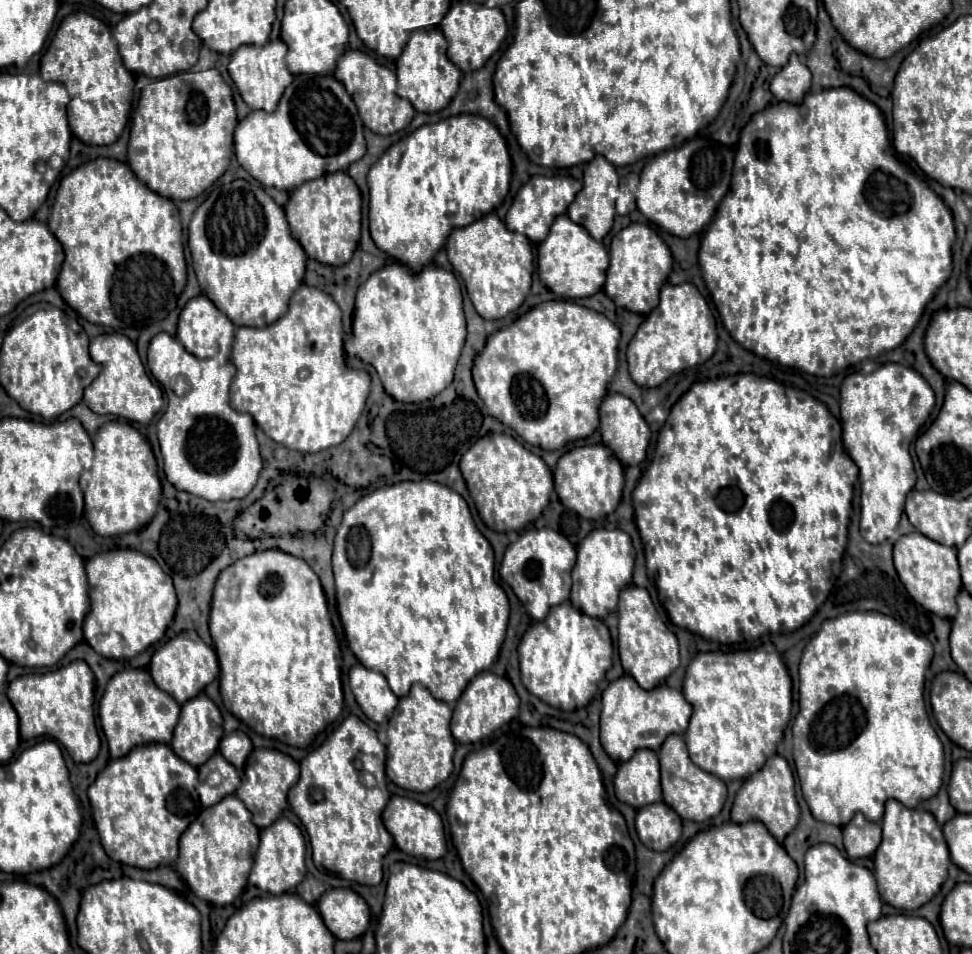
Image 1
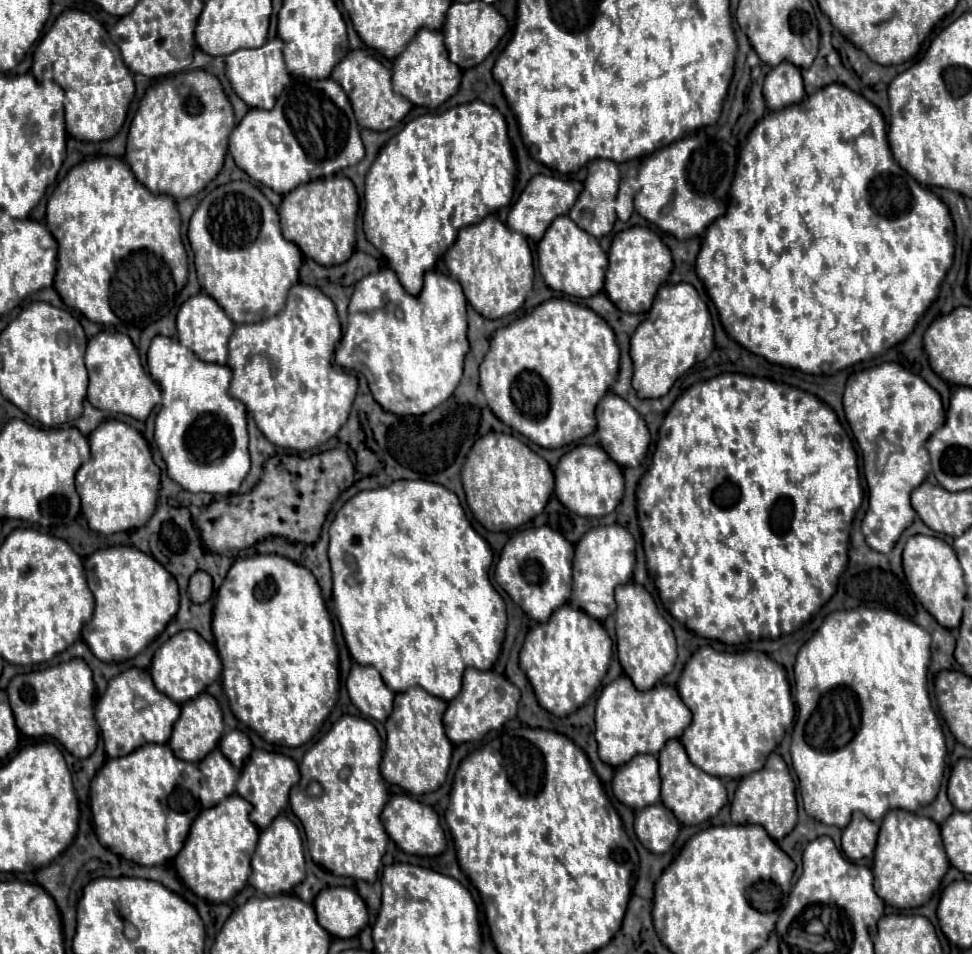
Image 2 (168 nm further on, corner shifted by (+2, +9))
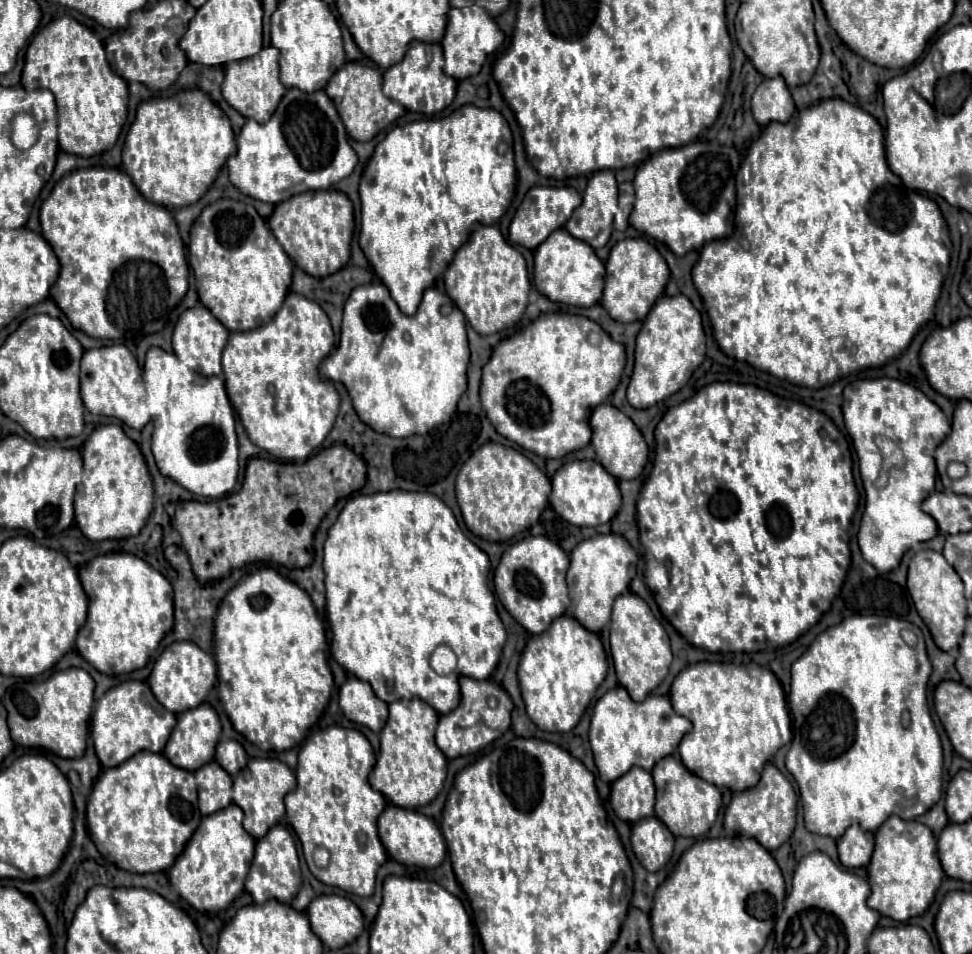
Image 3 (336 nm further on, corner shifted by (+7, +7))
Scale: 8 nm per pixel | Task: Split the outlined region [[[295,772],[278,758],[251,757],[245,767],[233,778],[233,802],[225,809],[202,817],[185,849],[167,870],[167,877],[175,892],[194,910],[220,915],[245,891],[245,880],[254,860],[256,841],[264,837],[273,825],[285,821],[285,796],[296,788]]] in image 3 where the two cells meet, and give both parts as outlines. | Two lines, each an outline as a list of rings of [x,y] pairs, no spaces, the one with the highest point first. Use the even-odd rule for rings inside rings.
[[[251,757],[245,767],[233,778],[233,802],[244,813],[243,826],[254,839],[266,835],[273,825],[285,821],[285,796],[296,788],[295,772],[278,758]]]
[[[232,802],[225,809],[202,817],[185,849],[167,870],[175,892],[194,910],[220,915],[245,891],[245,880],[254,860],[256,839],[245,831],[244,813]]]

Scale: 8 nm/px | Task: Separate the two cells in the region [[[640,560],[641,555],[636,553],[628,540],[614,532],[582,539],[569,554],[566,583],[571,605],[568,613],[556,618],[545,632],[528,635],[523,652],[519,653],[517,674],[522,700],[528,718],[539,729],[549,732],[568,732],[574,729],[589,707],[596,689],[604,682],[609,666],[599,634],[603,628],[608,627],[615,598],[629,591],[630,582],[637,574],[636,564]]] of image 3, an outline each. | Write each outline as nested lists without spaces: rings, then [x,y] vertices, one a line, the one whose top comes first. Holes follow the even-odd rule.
[[[614,532],[582,539],[569,554],[566,583],[571,605],[568,613],[592,633],[600,634],[611,620],[615,598],[629,591],[640,560],[641,555],[636,553],[628,540]]]
[[[565,613],[556,618],[545,632],[526,638],[523,652],[519,653],[517,674],[528,718],[543,731],[571,731],[608,672],[607,654],[599,634],[592,633],[571,614]]]

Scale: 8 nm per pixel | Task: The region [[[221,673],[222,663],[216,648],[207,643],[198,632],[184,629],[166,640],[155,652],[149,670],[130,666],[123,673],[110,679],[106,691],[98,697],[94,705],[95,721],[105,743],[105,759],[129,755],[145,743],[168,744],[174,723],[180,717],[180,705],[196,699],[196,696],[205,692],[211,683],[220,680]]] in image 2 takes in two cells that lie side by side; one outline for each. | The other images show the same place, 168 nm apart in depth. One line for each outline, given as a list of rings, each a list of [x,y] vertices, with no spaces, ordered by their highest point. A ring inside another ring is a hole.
[[[184,629],[161,645],[148,671],[157,690],[180,706],[188,700],[196,699],[211,683],[220,680],[222,663],[212,644],[207,643],[198,632]]]
[[[130,666],[109,680],[106,691],[94,705],[94,717],[103,738],[105,759],[129,755],[145,743],[168,744],[180,706],[157,690],[148,670]]]

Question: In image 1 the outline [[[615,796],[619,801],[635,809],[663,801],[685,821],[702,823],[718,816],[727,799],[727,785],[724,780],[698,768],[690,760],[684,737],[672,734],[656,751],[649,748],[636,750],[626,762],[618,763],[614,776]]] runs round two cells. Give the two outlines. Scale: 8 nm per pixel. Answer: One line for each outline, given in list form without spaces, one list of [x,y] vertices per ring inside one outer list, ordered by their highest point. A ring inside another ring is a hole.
[[[672,734],[667,737],[663,745],[656,750],[660,763],[660,786],[662,789],[662,801],[673,808],[674,812],[685,821],[702,823],[718,816],[724,808],[727,799],[727,785],[724,780],[698,768],[690,760],[689,751],[686,748],[684,737]]]
[[[636,750],[626,762],[618,763],[614,776],[615,796],[635,809],[662,801],[660,763],[656,751]]]

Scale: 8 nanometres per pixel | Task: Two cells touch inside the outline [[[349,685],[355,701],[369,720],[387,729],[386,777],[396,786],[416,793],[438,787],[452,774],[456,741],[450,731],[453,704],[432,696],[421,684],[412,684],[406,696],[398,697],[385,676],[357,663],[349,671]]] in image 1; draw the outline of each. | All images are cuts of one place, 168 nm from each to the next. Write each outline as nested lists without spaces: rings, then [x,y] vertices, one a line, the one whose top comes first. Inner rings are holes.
[[[357,663],[349,671],[349,685],[355,701],[369,720],[387,726],[398,704],[385,676]]]
[[[412,684],[406,696],[398,697],[398,704],[385,726],[387,729],[386,777],[396,786],[416,793],[438,787],[452,774],[456,741],[450,731],[453,704],[432,696],[421,684]]]

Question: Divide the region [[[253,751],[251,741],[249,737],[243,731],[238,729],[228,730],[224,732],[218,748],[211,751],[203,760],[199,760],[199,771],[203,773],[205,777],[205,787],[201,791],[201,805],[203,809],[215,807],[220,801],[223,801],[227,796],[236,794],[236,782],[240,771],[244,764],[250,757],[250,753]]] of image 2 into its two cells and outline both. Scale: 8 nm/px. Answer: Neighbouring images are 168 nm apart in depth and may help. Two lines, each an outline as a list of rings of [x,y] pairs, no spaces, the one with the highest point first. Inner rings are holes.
[[[238,729],[225,731],[218,743],[218,748],[223,755],[226,755],[231,766],[238,768],[238,771],[242,770],[253,751],[249,737]]]
[[[215,748],[203,760],[199,760],[199,771],[205,777],[205,787],[201,791],[203,809],[215,807],[227,796],[236,794],[236,782],[240,771],[232,767],[230,761],[219,748]]]

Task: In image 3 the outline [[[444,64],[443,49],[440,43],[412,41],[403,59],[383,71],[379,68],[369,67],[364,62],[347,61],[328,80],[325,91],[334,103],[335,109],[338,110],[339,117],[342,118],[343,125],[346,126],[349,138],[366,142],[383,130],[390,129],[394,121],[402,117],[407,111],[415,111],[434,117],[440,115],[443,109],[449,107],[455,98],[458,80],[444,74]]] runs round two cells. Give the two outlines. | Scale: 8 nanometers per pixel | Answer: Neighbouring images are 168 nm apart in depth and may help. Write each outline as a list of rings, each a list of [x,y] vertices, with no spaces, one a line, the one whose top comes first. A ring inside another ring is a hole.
[[[412,41],[403,59],[382,71],[385,95],[402,103],[407,111],[423,113],[430,117],[438,116],[449,107],[457,91],[457,79],[444,74],[445,64],[440,43]]]
[[[347,61],[330,78],[325,87],[326,94],[338,110],[343,125],[346,126],[349,138],[356,141],[366,142],[383,130],[388,130],[394,121],[402,117],[407,110],[402,103],[393,101],[385,95],[383,90],[382,70],[369,67],[364,62]]]

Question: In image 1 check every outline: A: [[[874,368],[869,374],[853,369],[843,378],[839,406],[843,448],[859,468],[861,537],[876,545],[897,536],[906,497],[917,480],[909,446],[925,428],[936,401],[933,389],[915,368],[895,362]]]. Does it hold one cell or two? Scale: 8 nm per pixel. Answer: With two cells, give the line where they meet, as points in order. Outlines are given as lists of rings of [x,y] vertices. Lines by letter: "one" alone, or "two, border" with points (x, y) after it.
A: one

